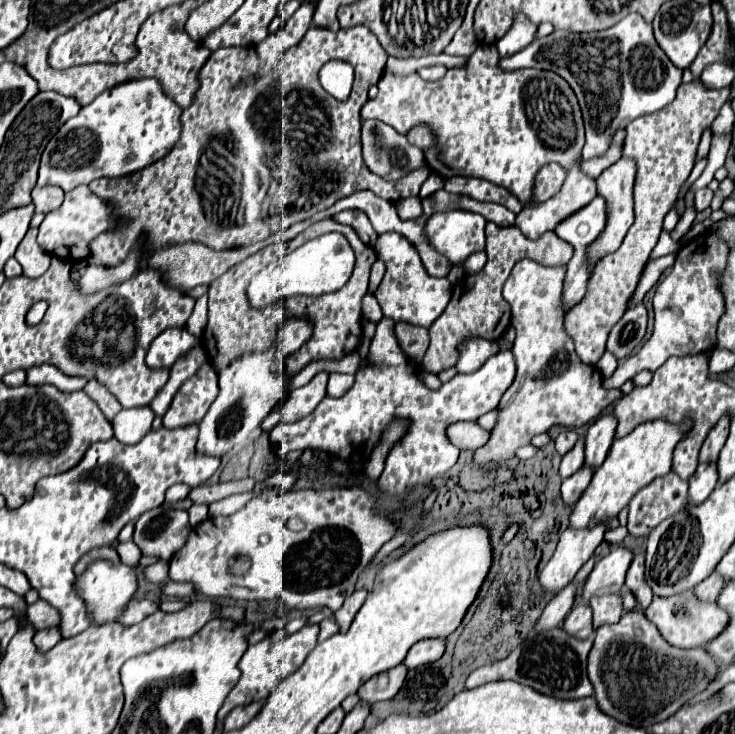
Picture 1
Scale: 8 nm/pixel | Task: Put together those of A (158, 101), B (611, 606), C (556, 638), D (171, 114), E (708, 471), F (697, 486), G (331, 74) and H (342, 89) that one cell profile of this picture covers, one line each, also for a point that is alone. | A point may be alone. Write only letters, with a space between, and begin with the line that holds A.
A D
B
C
E F
G H

